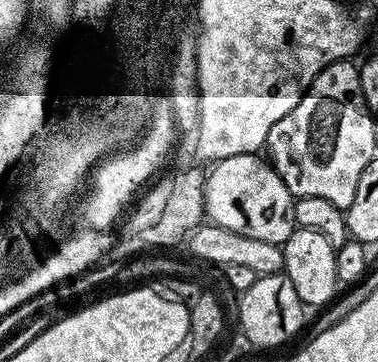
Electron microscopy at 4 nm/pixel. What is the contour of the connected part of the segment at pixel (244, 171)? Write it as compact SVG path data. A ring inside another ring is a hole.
M231 155L231 159L218 161L210 169L213 170L208 170L205 179L205 212L212 224L227 227L227 231L239 231L239 235L251 235L251 239L267 239L276 245L292 235L295 198L264 156Z

